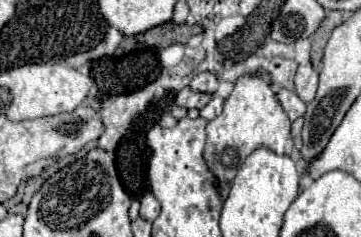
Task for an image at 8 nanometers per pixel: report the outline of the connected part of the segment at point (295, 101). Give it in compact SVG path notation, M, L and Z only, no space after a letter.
M281 88L281 90L277 90L277 100L291 120L297 120L299 116L305 114L305 102L295 92Z

